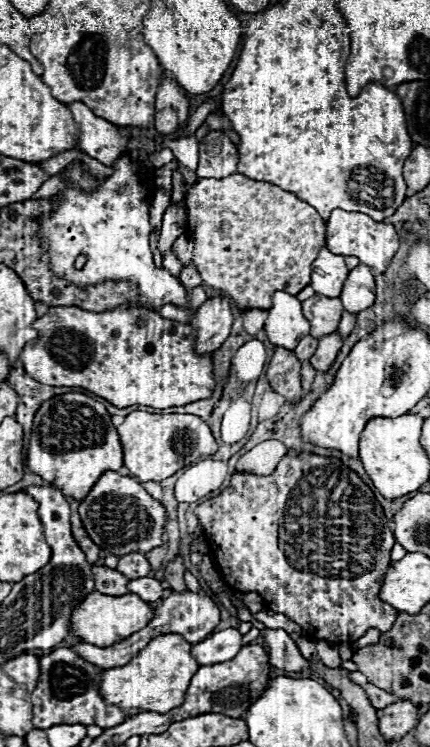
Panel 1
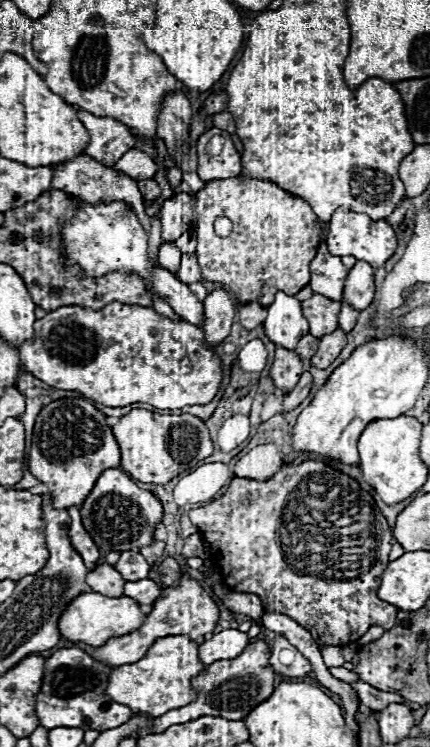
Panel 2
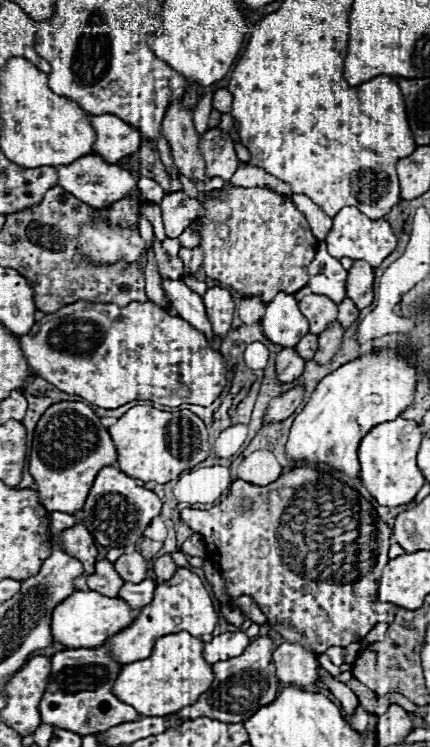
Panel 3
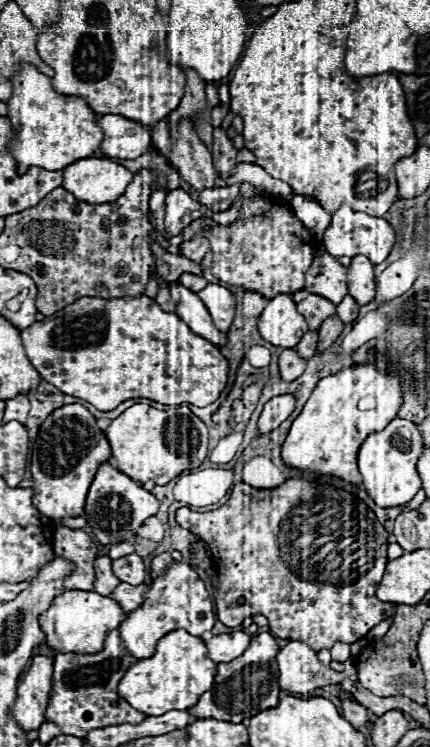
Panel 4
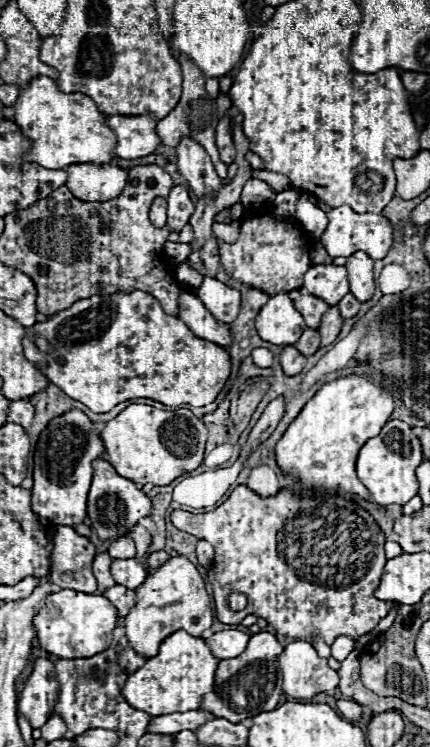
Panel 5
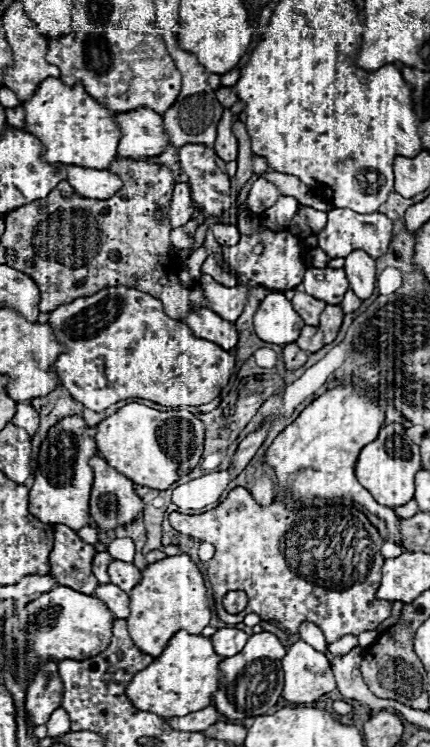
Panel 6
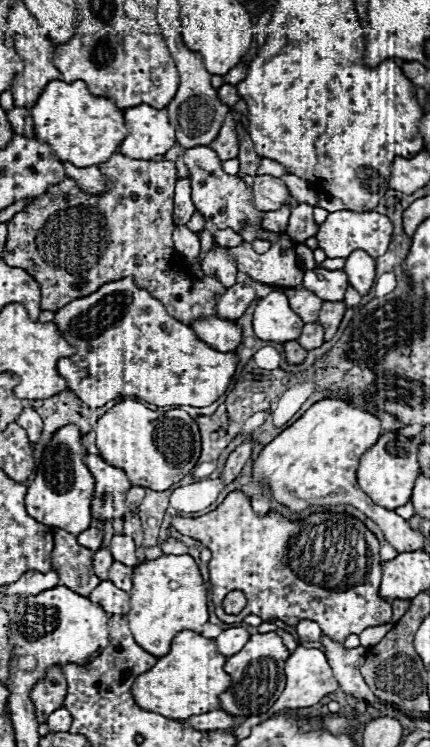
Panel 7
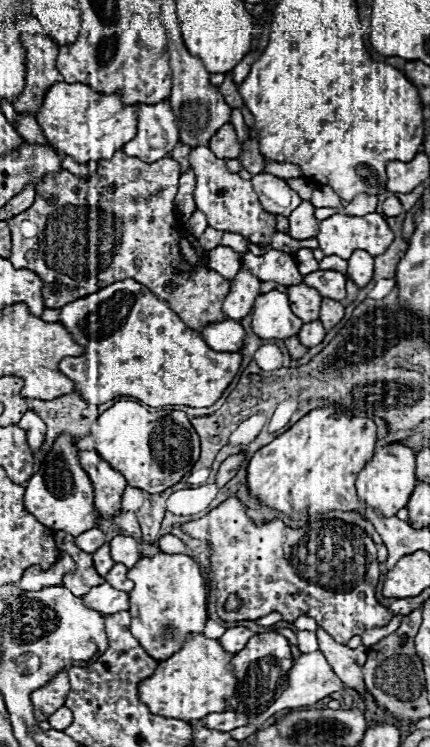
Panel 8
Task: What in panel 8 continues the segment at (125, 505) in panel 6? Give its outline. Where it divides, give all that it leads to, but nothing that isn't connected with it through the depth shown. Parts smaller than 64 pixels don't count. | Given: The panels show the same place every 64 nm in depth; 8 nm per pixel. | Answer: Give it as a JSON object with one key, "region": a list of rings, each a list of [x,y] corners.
{"region":[[[78,450],[78,460],[80,466],[86,470],[86,474],[92,480],[94,486],[94,504],[98,514],[118,514],[120,512],[120,496],[126,488],[124,476],[114,470],[106,460],[98,456],[98,452],[90,450]]]}

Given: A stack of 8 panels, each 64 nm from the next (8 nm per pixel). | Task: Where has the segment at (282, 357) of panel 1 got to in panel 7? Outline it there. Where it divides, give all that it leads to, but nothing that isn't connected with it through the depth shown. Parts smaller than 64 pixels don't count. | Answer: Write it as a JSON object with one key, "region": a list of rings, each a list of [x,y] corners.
{"region":[[[296,340],[286,342],[284,344],[284,350],[286,350],[286,358],[288,358],[290,364],[300,364],[306,358],[306,350]]]}

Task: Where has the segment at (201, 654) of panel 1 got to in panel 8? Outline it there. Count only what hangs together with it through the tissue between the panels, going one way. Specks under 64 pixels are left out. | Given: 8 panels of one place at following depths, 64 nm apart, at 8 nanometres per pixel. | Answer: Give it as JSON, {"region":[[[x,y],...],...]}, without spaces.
{"region":[[[236,626],[236,628],[228,628],[228,630],[224,632],[224,636],[220,638],[220,644],[224,646],[224,650],[236,654],[236,652],[240,652],[240,650],[246,646],[246,642],[248,642],[252,636],[254,636],[252,630],[244,628],[244,626]]]}

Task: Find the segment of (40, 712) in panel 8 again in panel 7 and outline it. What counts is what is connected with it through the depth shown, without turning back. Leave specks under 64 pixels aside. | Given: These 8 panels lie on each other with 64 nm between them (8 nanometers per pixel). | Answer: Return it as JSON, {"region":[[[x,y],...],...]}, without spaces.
{"region":[[[60,666],[50,668],[48,674],[46,674],[46,678],[42,678],[32,688],[30,698],[34,702],[36,720],[40,724],[44,724],[54,710],[62,708],[64,698],[66,698],[66,690],[68,690],[68,684],[66,684],[66,678],[64,678],[64,672],[62,672]]]}

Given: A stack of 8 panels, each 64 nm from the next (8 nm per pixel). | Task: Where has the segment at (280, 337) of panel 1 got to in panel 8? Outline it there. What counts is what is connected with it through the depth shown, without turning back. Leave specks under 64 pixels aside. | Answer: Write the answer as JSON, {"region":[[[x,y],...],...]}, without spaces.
{"region":[[[272,290],[272,292],[260,294],[254,300],[252,328],[260,338],[286,340],[300,332],[302,320],[292,314],[288,296],[284,292]]]}

